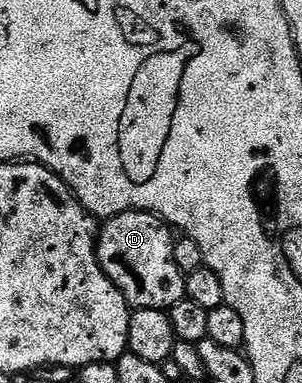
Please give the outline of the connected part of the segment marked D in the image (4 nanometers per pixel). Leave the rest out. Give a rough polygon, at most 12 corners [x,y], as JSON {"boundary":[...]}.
{"boundary":[[153,213],[106,218],[95,250],[132,310],[184,300],[175,241]]}

